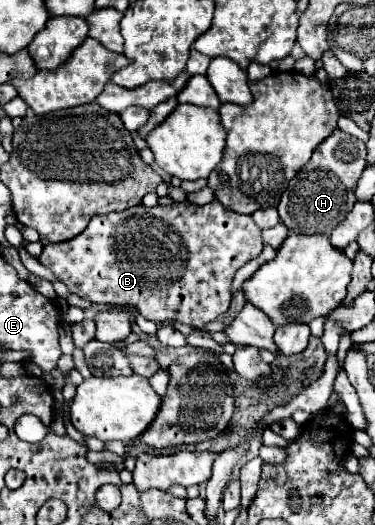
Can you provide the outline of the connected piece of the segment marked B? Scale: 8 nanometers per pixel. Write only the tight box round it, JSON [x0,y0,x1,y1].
[40,200,262,328]

